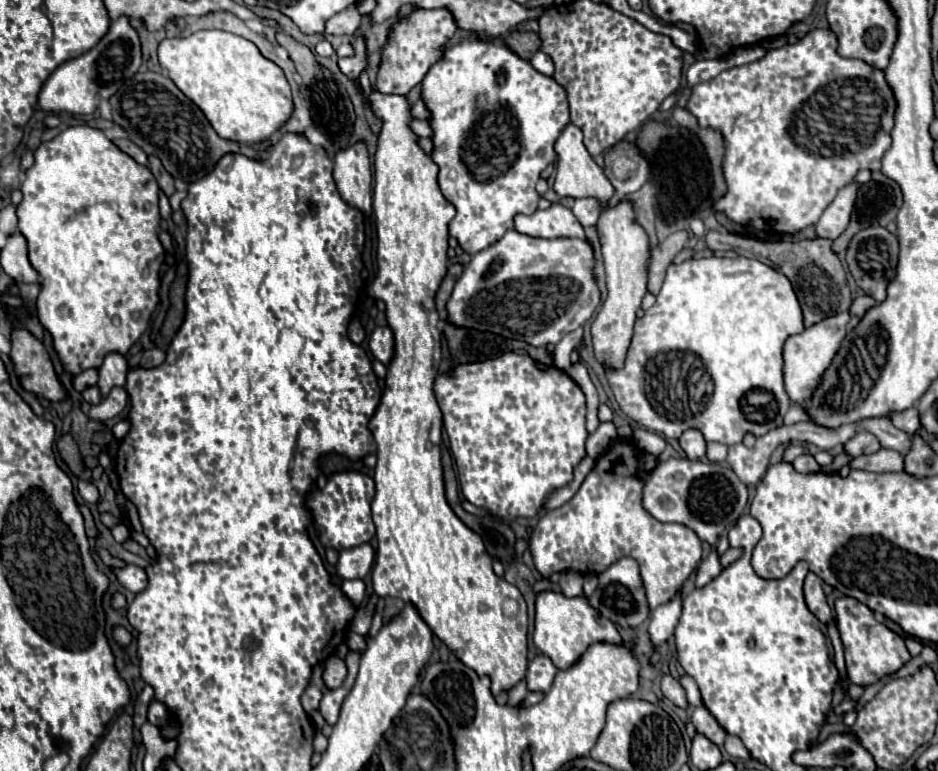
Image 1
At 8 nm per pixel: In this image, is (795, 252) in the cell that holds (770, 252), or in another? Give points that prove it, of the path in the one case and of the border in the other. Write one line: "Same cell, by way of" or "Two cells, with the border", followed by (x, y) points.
Same cell, by way of (783, 257)

